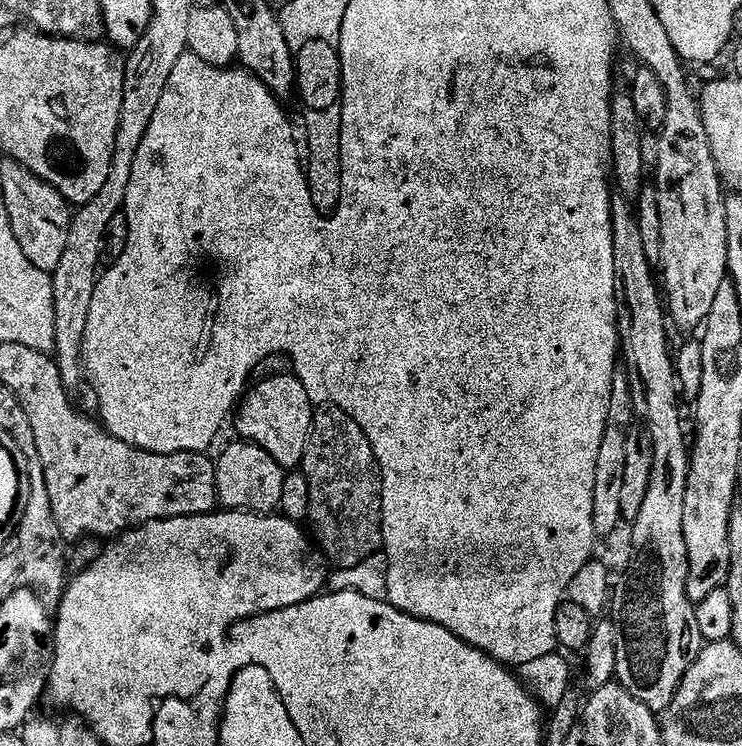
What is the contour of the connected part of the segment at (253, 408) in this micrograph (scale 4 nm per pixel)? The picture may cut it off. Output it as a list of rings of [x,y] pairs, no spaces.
[[[295,374],[271,377],[269,380],[253,383],[247,389],[235,417],[236,428],[240,431],[239,439],[262,446],[262,450],[270,453],[280,463],[281,468],[299,469],[308,452],[308,440],[312,437],[313,411],[310,394]]]

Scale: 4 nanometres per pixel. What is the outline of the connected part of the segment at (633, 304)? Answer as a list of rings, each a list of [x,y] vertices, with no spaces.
[[[616,198],[612,201],[612,233],[614,234],[614,268],[616,270],[616,286],[618,289],[618,327],[620,329],[620,338],[622,341],[622,358],[628,362],[628,369],[626,375],[631,384],[632,390],[632,407],[638,413],[643,423],[648,429],[650,438],[654,438],[654,470],[650,474],[650,490],[646,490],[646,502],[642,502],[642,510],[638,514],[638,518],[631,525],[632,530],[632,544],[633,544],[633,558],[632,567],[630,571],[630,579],[632,578],[632,589],[624,596],[624,605],[620,608],[620,620],[618,619],[619,636],[617,638],[617,668],[615,679],[626,690],[630,690],[630,694],[634,694],[634,698],[638,698],[638,702],[642,702],[647,706],[651,712],[663,714],[670,706],[670,702],[674,698],[674,694],[678,690],[678,686],[682,682],[682,678],[686,674],[686,670],[690,670],[690,666],[698,658],[698,654],[702,651],[705,641],[702,638],[702,630],[698,630],[698,614],[696,613],[696,604],[688,596],[688,555],[686,554],[686,534],[682,530],[682,514],[684,513],[684,503],[686,502],[686,490],[688,489],[688,469],[690,467],[690,436],[684,433],[684,420],[680,417],[680,396],[682,400],[682,389],[680,386],[680,378],[676,374],[676,362],[674,359],[673,345],[668,345],[668,328],[670,329],[670,320],[666,315],[666,304],[662,299],[662,288],[658,283],[658,276],[654,273],[654,265],[646,258],[646,246],[642,246],[642,230],[638,230],[638,222],[636,221],[636,212],[633,205],[623,198]]]

